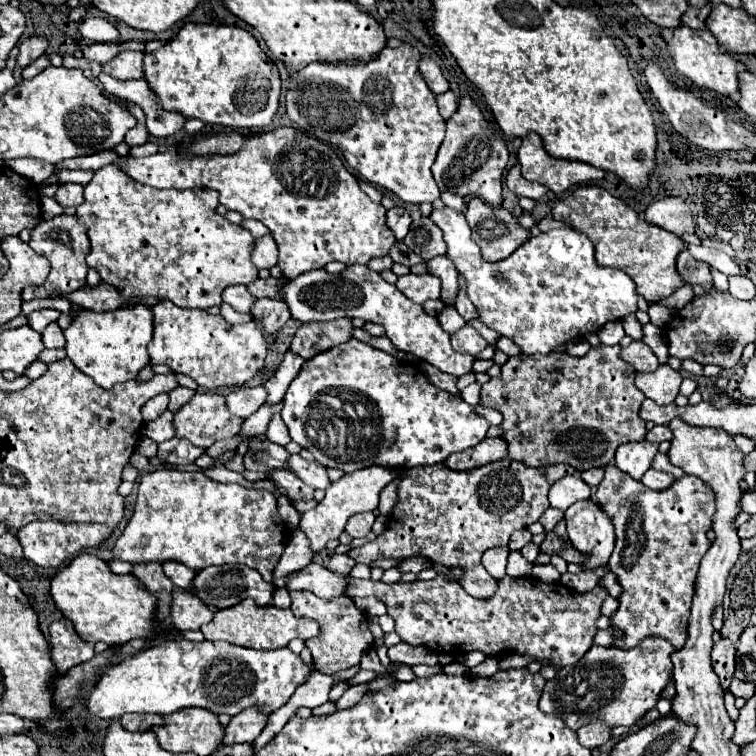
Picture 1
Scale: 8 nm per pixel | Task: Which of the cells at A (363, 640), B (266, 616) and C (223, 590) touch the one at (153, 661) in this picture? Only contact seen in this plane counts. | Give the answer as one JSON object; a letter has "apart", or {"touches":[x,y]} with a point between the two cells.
{"A":{"touches":[315,665]},"B":{"touches":[245,646]},"C":"apart"}

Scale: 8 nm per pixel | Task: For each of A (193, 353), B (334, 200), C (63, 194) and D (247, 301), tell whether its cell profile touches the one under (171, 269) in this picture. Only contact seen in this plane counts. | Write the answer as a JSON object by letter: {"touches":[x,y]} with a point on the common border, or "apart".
{"A":{"touches":[181,306]},"B":{"touches":[166,187]},"C":{"touches":[84,197]},"D":{"touches":[229,286]}}

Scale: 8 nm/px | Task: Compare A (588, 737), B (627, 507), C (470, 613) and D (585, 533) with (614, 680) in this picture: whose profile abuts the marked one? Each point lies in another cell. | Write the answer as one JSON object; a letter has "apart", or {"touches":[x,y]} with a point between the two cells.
{"A":{"touches":[595,721]},"B":{"touches":[649,635]},"C":{"touches":[579,660]},"D":"apart"}

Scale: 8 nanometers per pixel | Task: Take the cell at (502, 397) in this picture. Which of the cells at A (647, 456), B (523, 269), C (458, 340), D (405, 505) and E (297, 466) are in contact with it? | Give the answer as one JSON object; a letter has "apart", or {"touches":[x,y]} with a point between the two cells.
{"A":{"touches":[624,443]},"B":{"touches":[538,352]},"C":"apart","D":{"touches":[543,465]},"E":"apart"}

